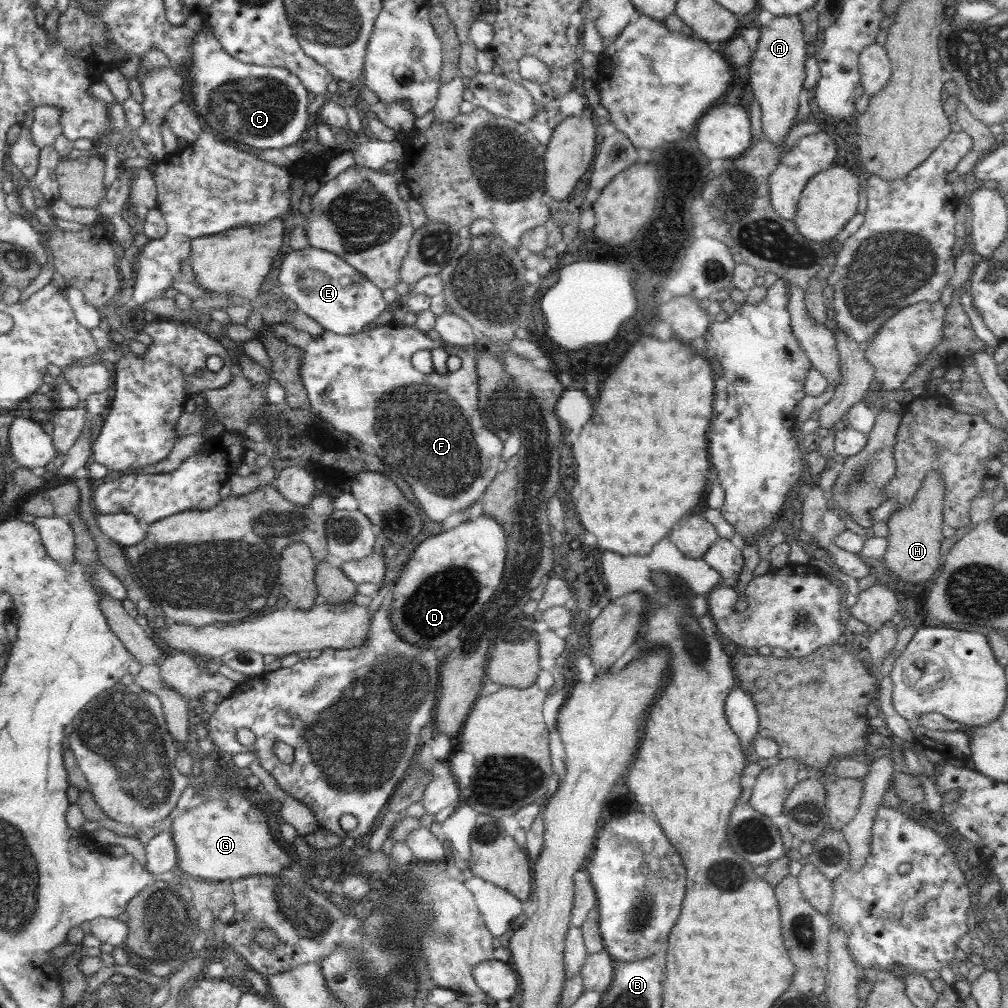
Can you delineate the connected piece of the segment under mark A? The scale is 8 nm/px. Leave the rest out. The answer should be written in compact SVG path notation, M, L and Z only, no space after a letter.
M797 14L774 17L767 25L759 26L759 33L757 47L752 52L753 56L747 68L748 88L752 89L753 96L756 97L762 109L762 137L768 142L778 145L786 141L790 129L799 121L797 118L799 113L798 96L803 89L805 62L810 49L804 41L803 26Z

